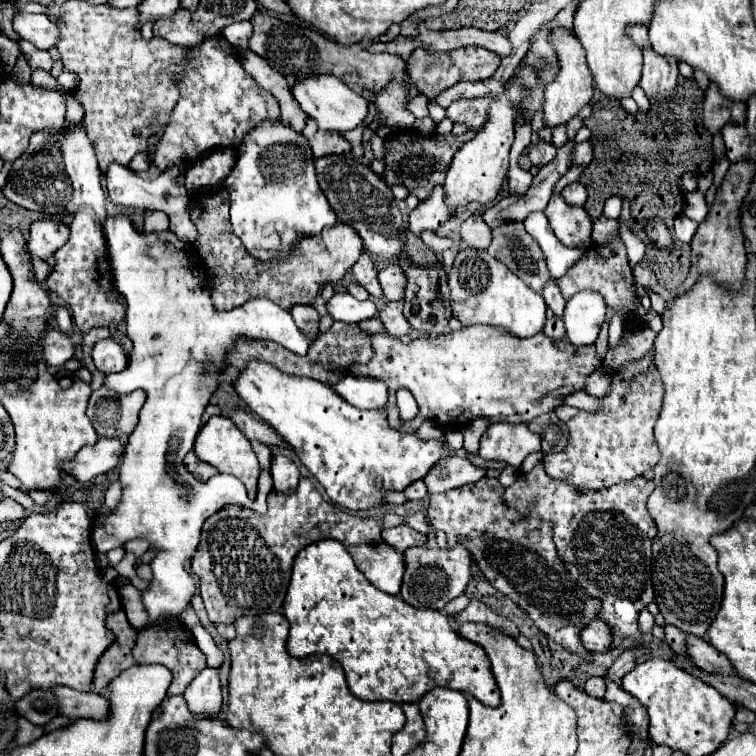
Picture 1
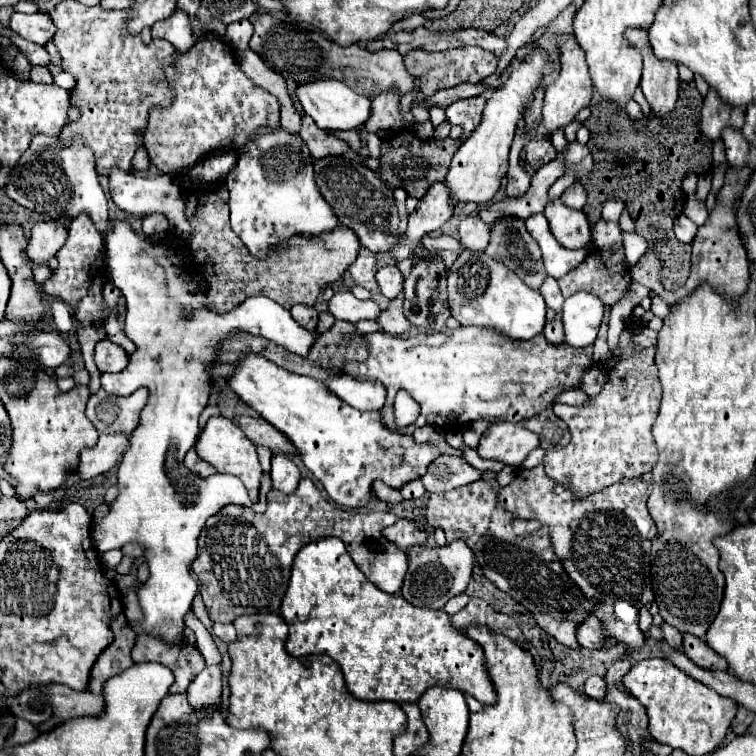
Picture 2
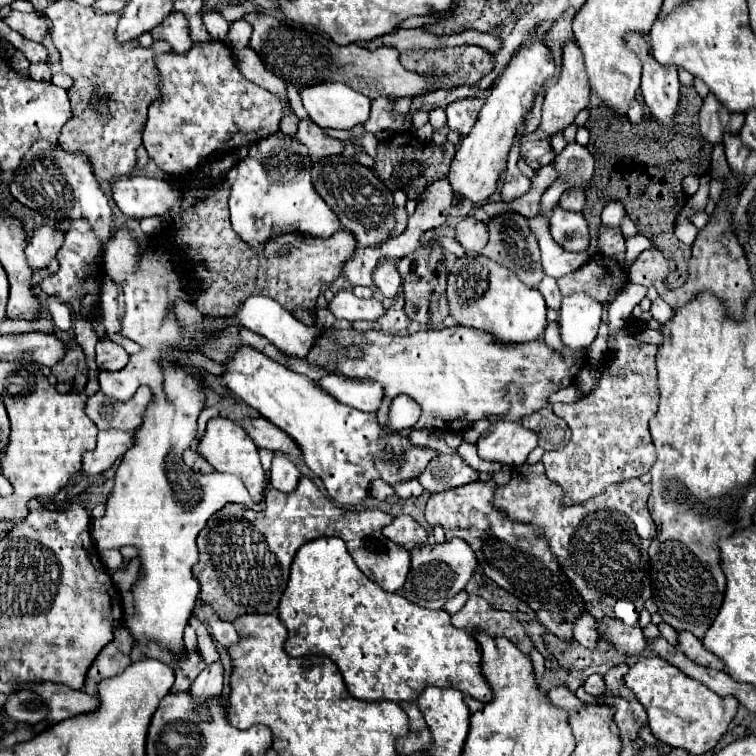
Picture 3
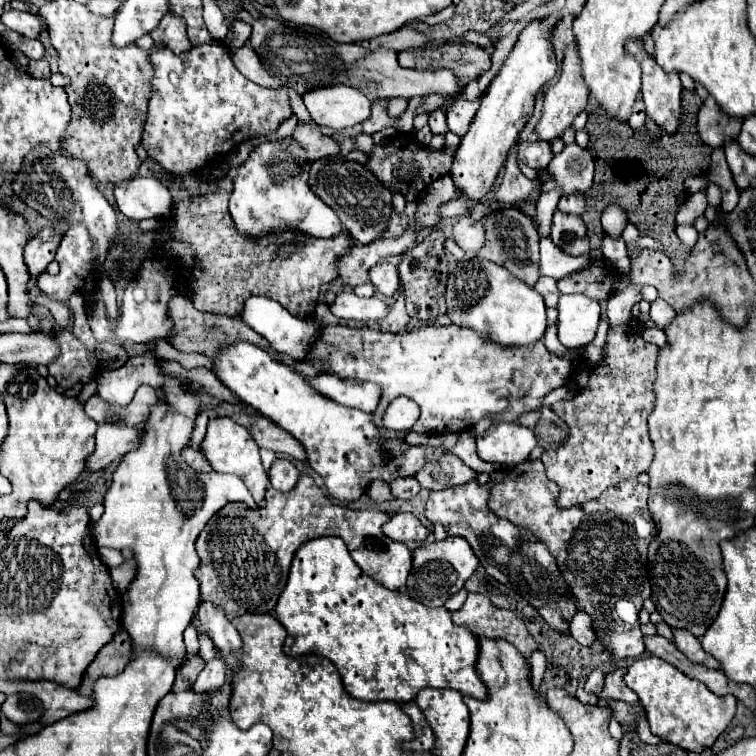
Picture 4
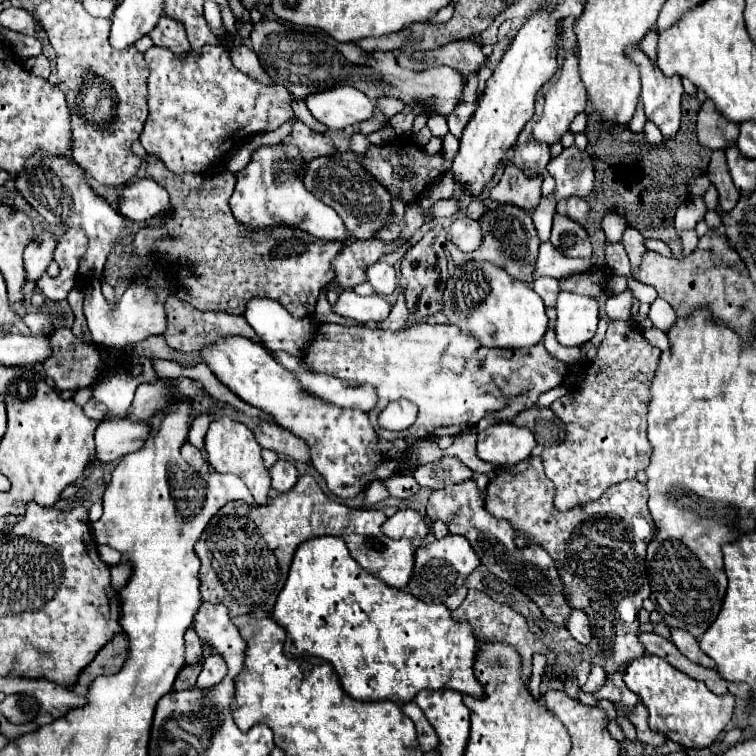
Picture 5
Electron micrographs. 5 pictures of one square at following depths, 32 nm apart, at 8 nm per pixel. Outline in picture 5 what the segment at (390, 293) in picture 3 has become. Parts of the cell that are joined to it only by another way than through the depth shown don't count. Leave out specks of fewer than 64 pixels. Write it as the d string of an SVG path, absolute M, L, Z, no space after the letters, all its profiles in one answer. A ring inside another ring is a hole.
M376 262L366 268L366 282L374 288L376 294L392 294L396 288L396 270L386 262Z

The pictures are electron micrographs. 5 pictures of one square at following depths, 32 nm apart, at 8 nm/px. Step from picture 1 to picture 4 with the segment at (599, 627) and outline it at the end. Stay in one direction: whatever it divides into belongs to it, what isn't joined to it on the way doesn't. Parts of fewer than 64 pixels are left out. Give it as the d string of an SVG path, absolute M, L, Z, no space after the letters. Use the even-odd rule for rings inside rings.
M578 610L572 620L570 620L570 634L574 640L578 640L582 646L590 646L594 642L594 632L592 632L592 622L590 616L582 610Z

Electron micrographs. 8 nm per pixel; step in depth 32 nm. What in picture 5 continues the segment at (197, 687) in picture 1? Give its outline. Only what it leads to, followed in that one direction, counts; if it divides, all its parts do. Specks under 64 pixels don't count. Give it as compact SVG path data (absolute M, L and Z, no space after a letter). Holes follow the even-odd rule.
M212 652L208 658L202 660L202 672L198 676L196 686L200 688L210 688L212 684L218 684L224 678L226 672L226 662L218 652Z

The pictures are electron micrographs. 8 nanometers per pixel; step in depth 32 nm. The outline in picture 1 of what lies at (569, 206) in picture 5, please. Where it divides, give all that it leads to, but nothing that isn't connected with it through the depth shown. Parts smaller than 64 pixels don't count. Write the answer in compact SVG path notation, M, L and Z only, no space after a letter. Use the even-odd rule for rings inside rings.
M572 182L570 186L564 188L562 196L564 196L564 200L570 206L584 206L584 202L586 202L586 188L580 182Z

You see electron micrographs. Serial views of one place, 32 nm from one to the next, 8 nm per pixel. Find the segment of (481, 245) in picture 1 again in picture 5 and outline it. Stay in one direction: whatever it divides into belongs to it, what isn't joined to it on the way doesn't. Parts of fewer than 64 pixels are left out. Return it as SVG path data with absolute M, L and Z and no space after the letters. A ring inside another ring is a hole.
M466 216L454 220L448 232L448 240L462 252L472 252L480 246L480 224Z

